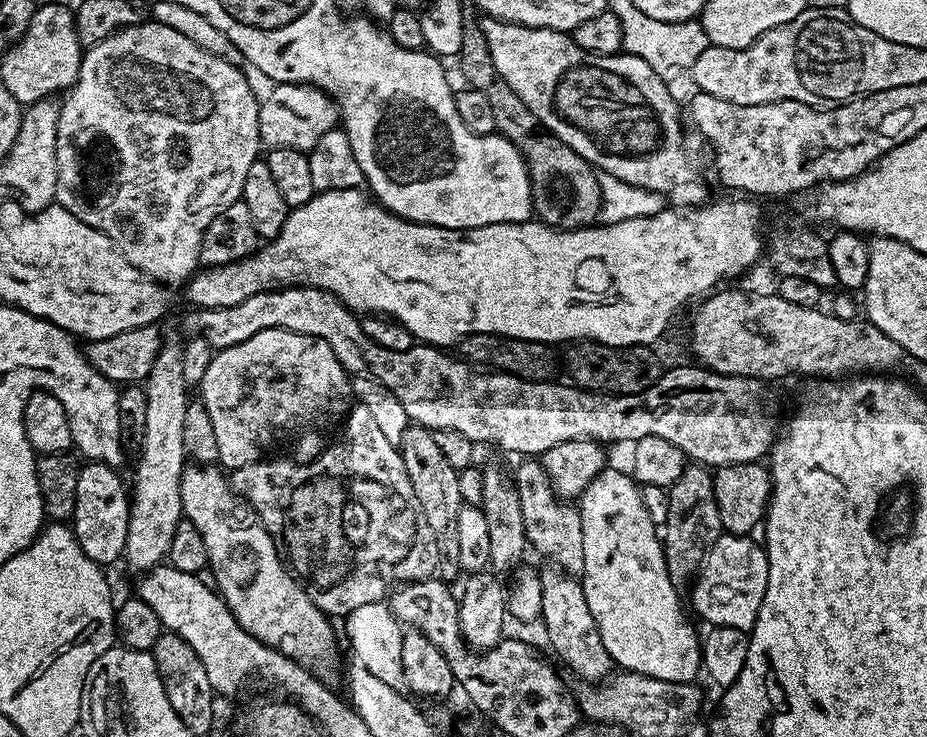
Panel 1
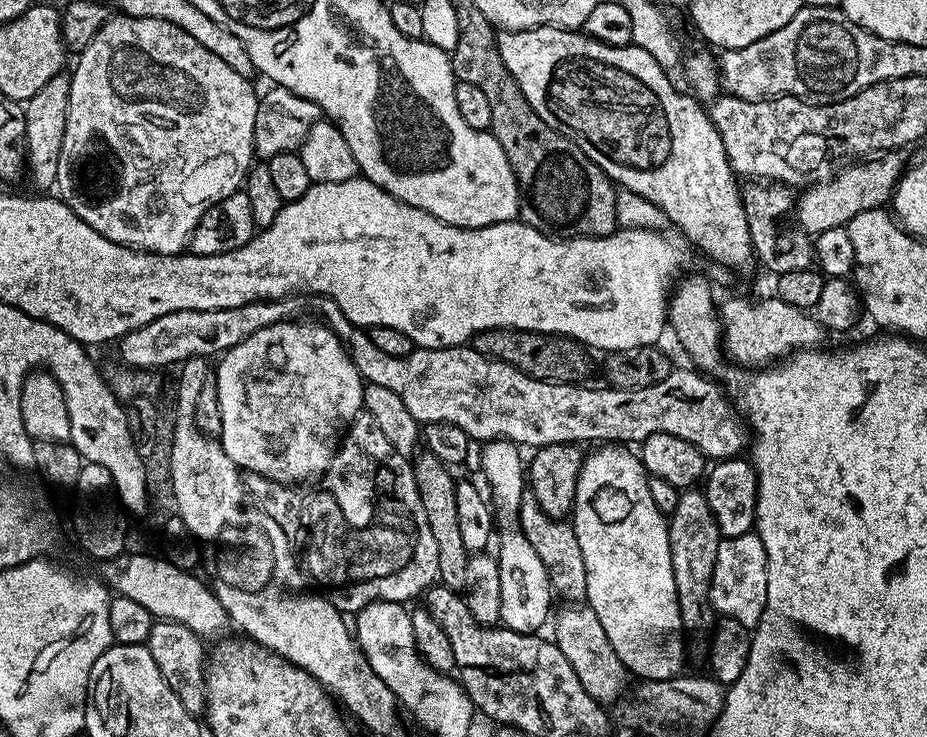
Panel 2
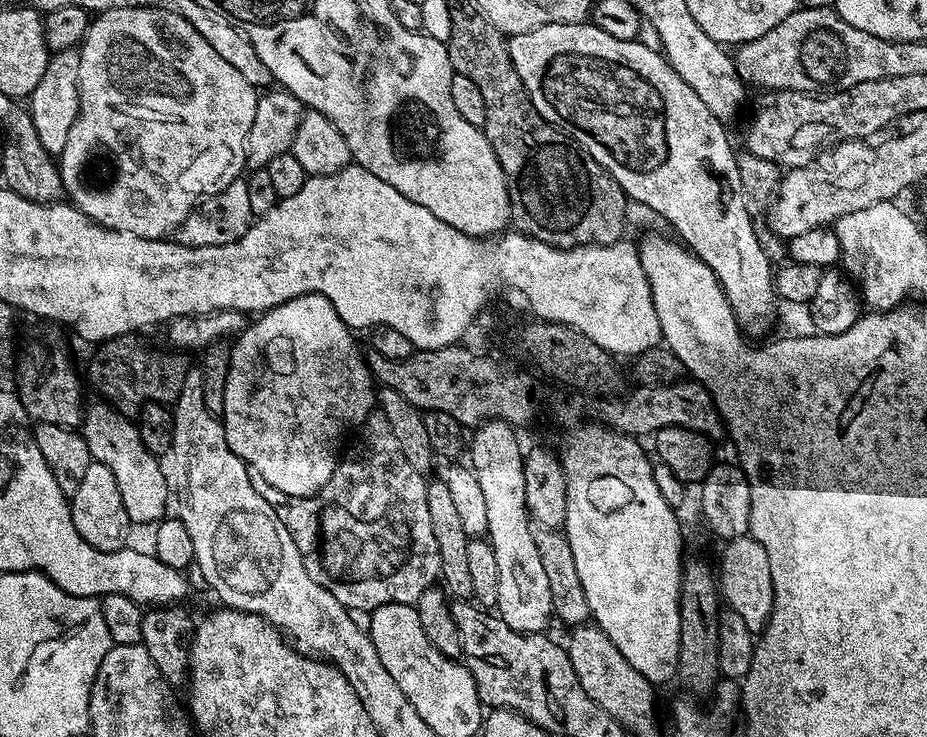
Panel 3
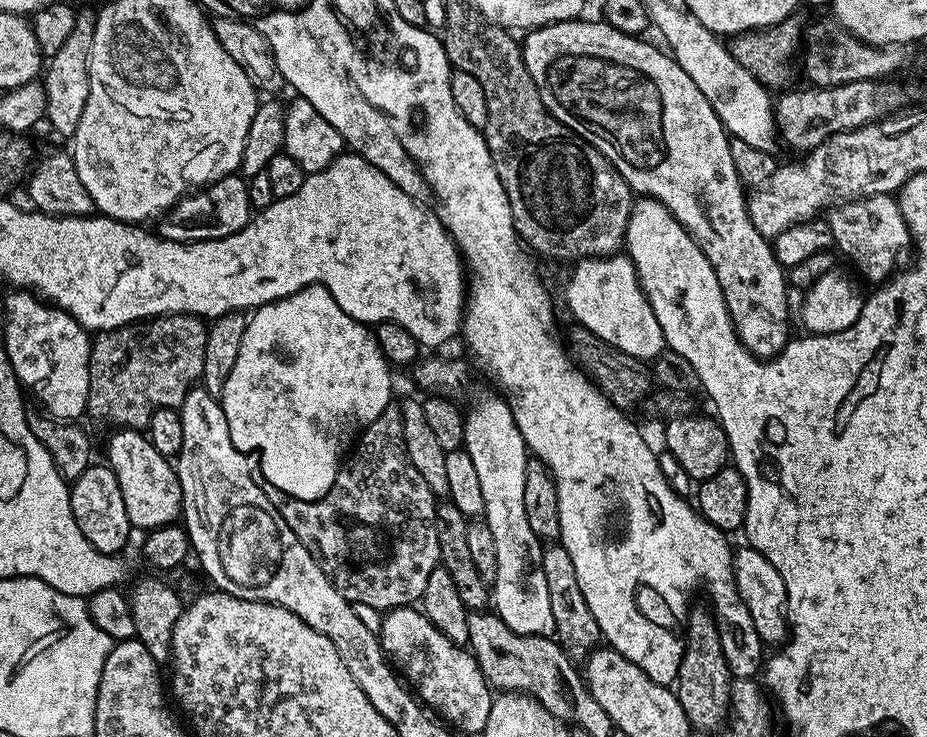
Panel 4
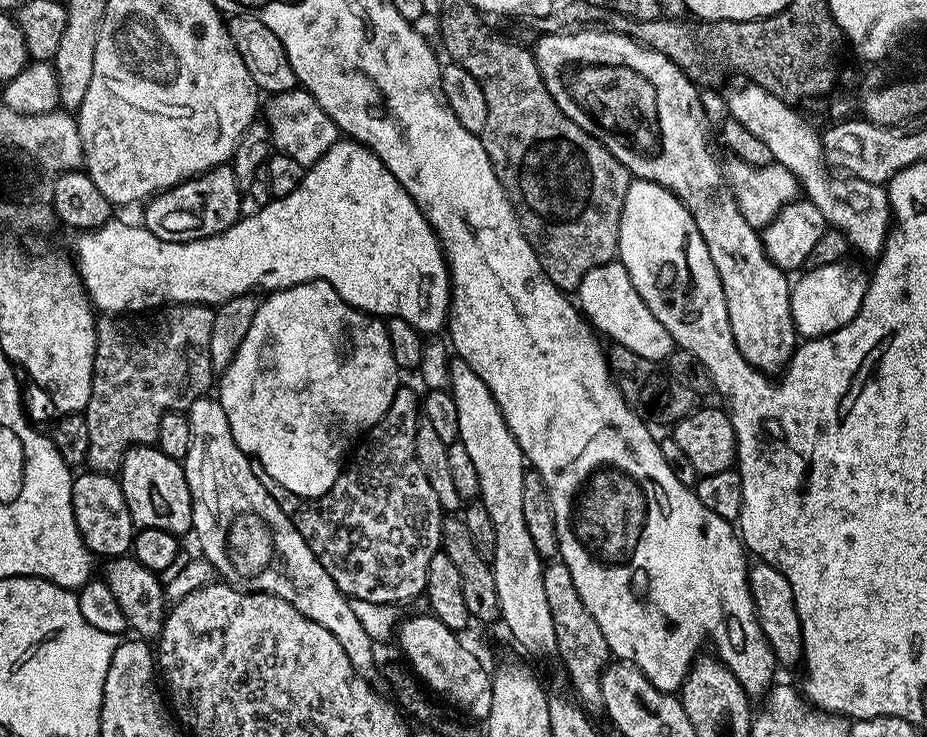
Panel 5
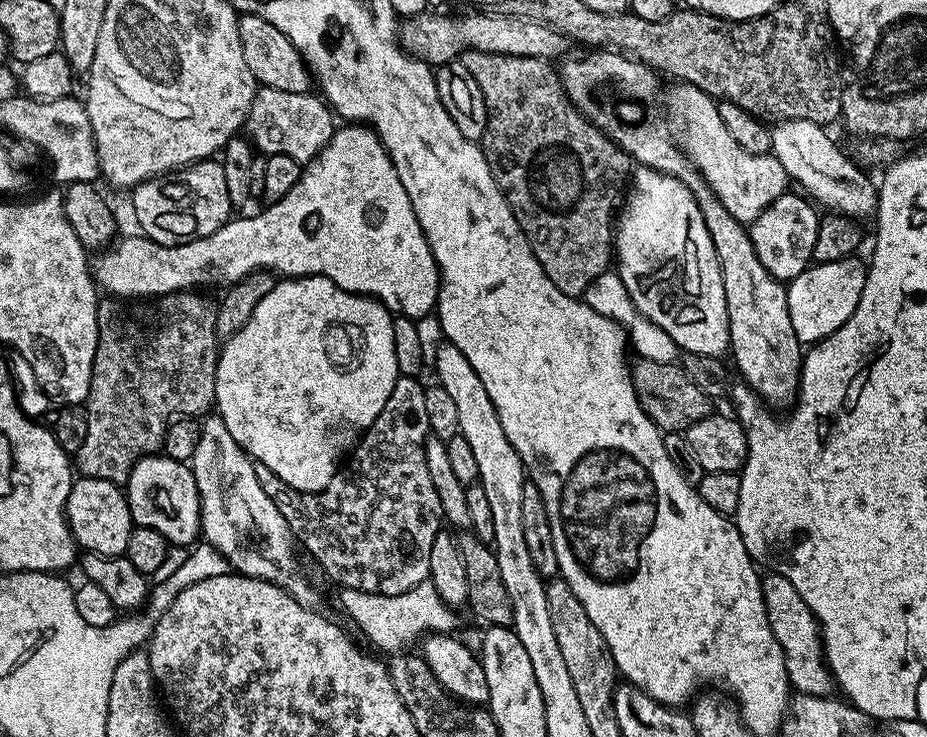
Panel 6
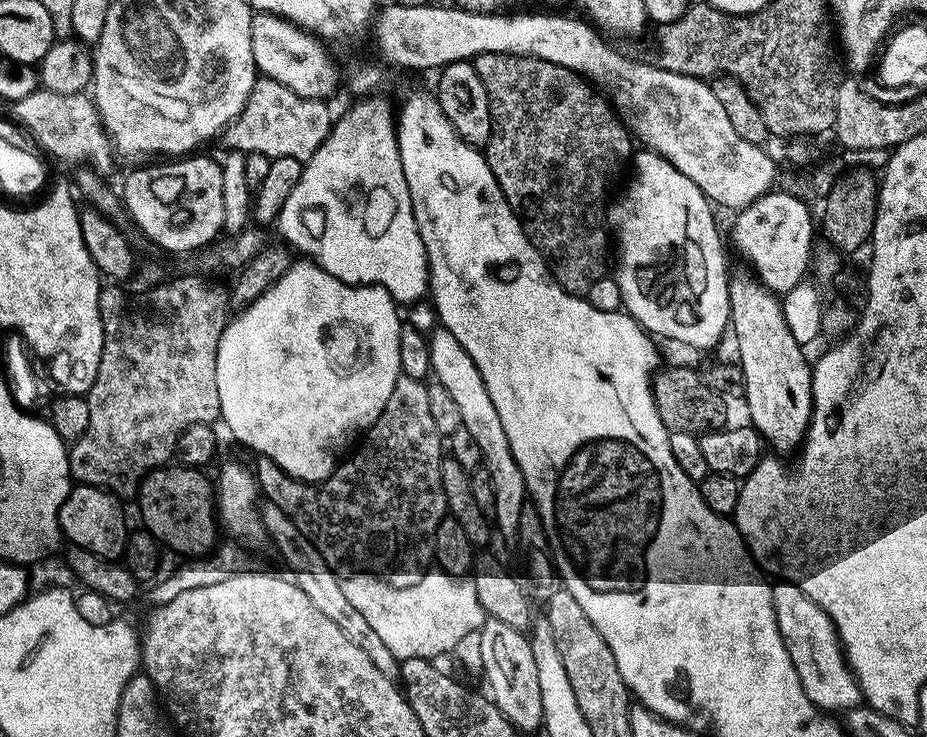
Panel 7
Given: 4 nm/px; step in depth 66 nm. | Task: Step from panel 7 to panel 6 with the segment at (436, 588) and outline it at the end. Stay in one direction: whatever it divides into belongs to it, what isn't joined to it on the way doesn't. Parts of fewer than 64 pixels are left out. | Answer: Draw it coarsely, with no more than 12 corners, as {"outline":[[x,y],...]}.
{"outline":[[427,580],[400,595],[353,588],[340,602],[384,651],[451,633],[457,613]]}

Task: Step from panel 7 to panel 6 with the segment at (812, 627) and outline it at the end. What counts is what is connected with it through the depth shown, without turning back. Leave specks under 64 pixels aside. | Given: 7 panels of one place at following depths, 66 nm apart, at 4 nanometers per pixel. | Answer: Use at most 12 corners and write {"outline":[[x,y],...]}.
{"outline":[[784,576],[760,581],[796,692],[834,688],[820,625]]}

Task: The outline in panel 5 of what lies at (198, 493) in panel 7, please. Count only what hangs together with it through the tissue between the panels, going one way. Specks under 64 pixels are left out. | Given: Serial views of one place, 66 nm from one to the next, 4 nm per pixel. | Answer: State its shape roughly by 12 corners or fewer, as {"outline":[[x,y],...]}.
{"outline":[[138,444],[118,479],[137,529],[192,532],[181,461]]}

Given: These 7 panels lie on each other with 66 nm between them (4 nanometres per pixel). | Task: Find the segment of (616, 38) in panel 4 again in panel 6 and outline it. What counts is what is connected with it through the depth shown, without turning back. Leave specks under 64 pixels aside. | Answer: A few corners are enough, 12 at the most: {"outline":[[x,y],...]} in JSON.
{"outline":[[565,55],[568,100],[637,165],[692,191],[722,270],[730,357],[791,405],[802,345],[787,287],[758,262],[677,144],[656,69]]}

